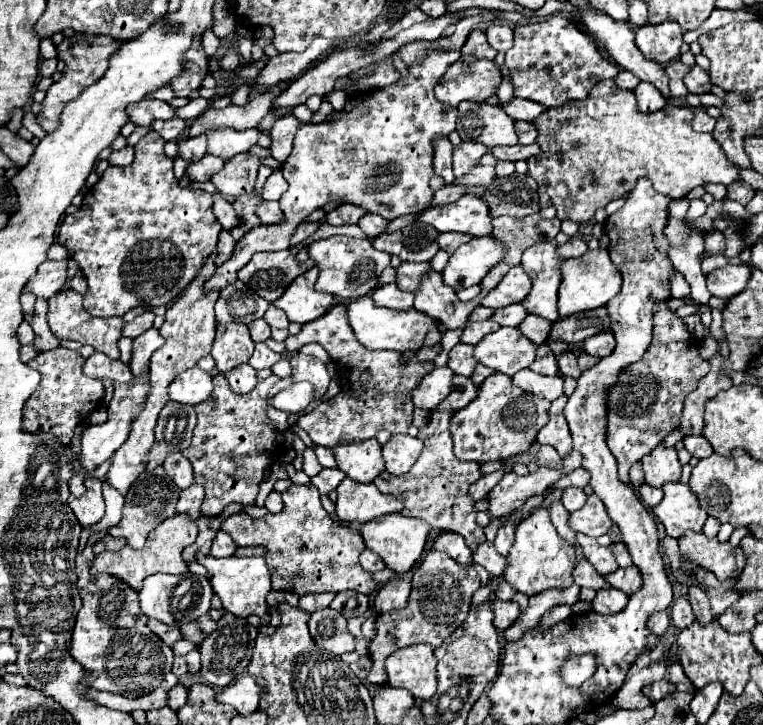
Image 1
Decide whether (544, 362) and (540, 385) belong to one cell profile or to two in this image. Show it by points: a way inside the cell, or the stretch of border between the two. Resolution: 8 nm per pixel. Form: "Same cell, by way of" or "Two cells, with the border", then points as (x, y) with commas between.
Two cells, with the border (529, 369), (532, 370), (532, 372), (537, 372), (541, 375), (556, 375), (558, 372)

